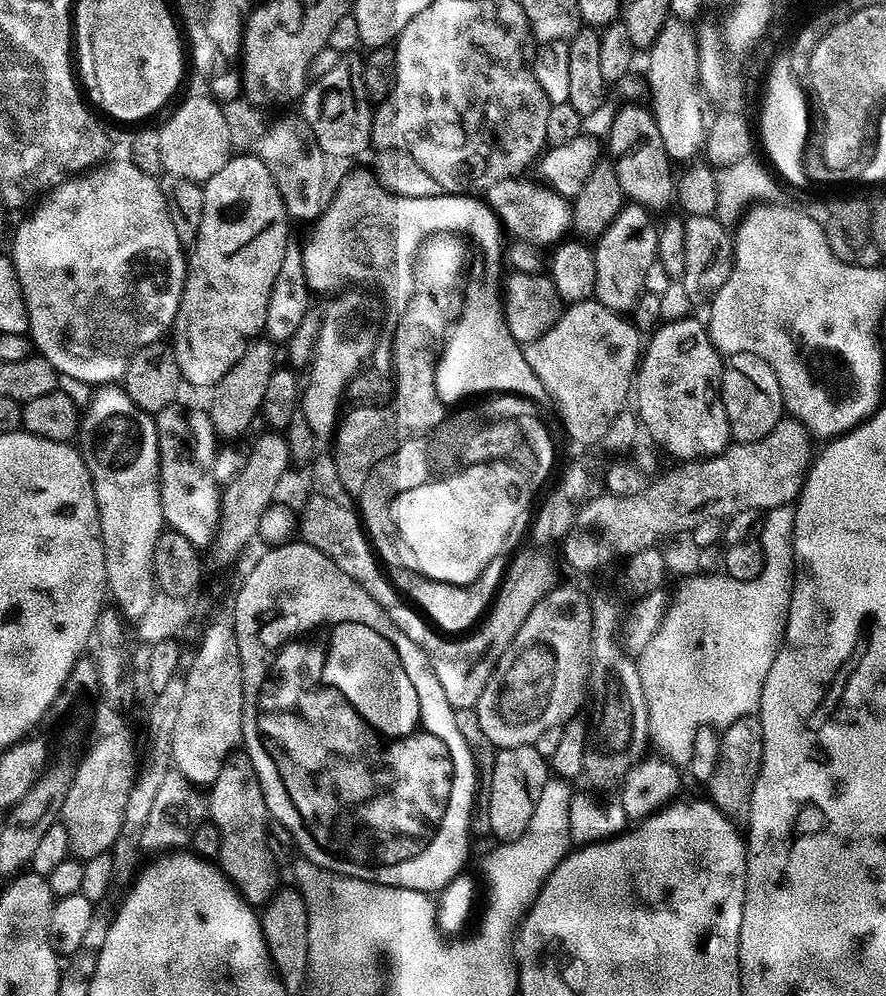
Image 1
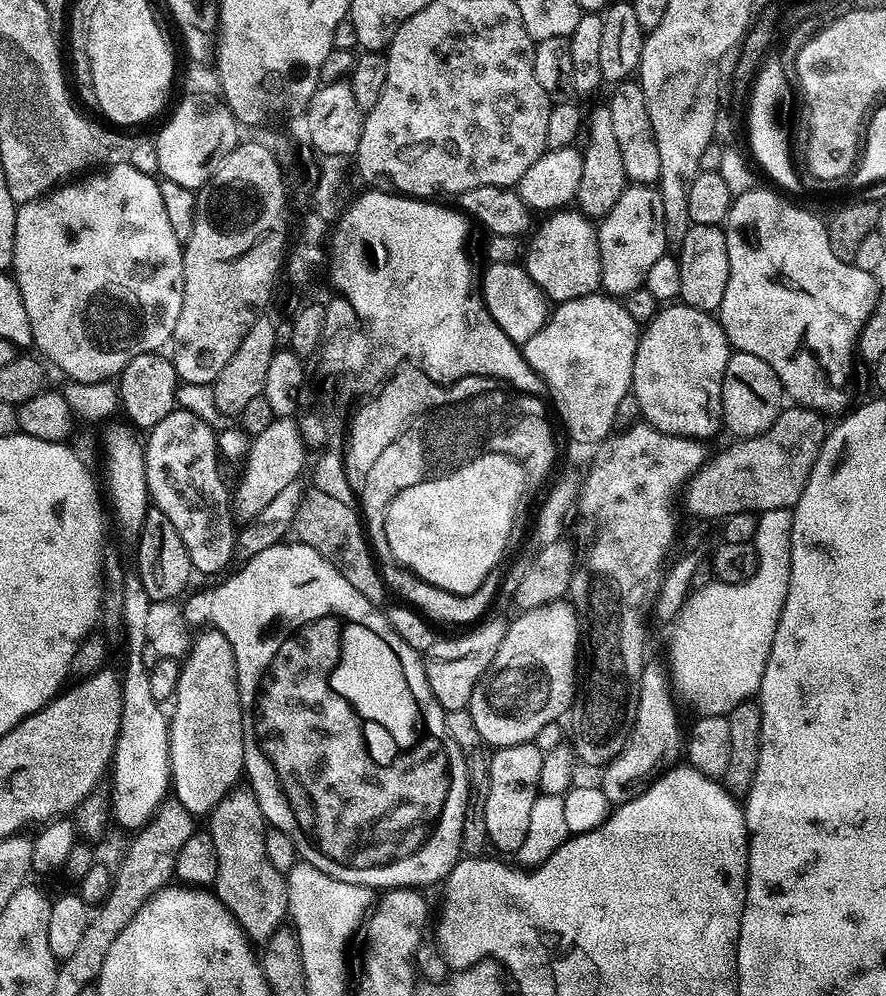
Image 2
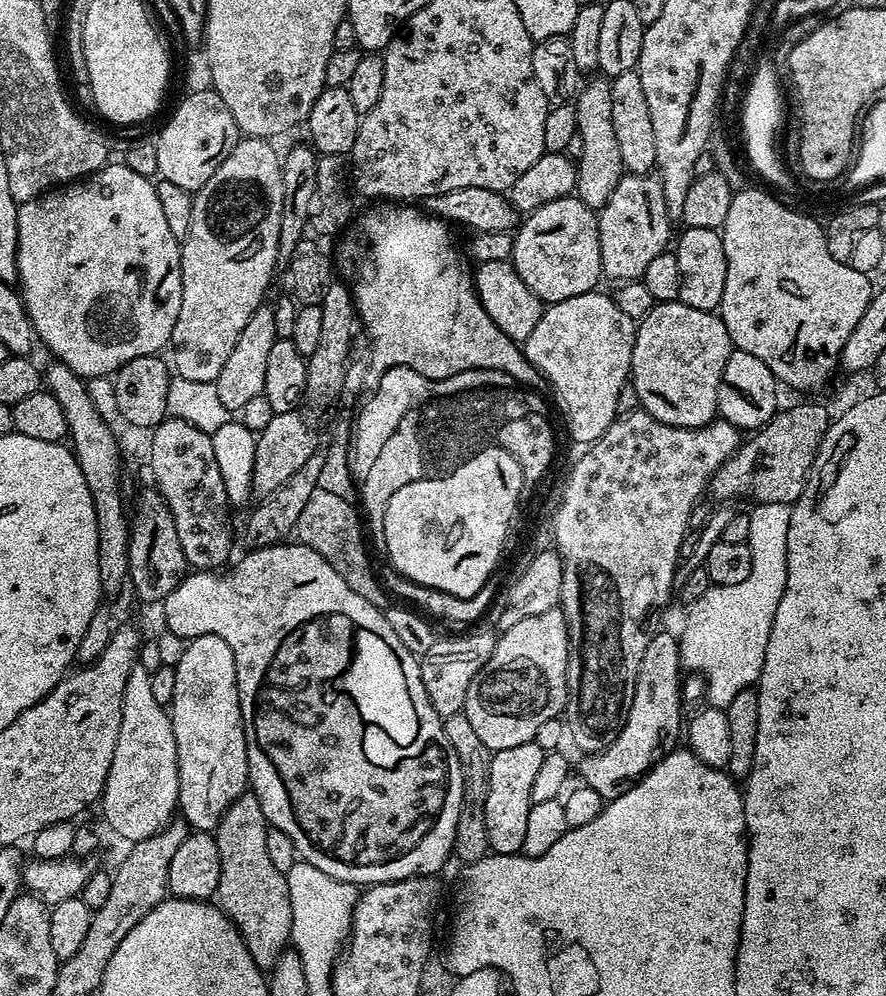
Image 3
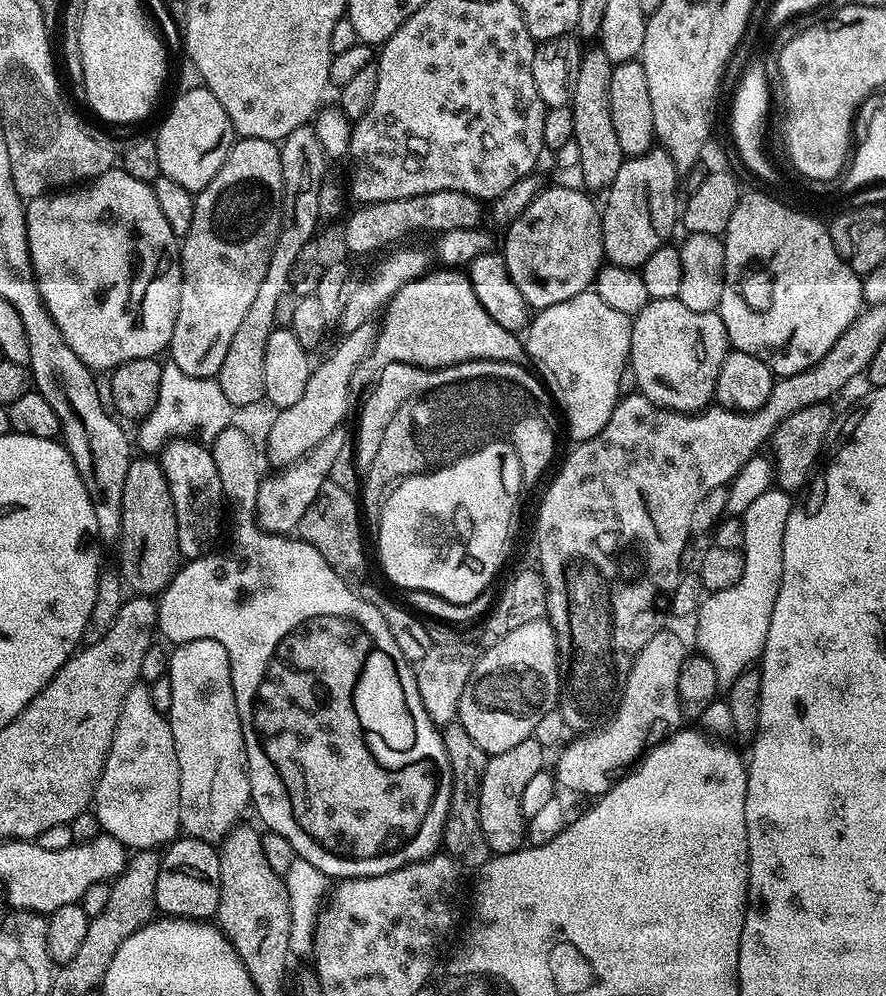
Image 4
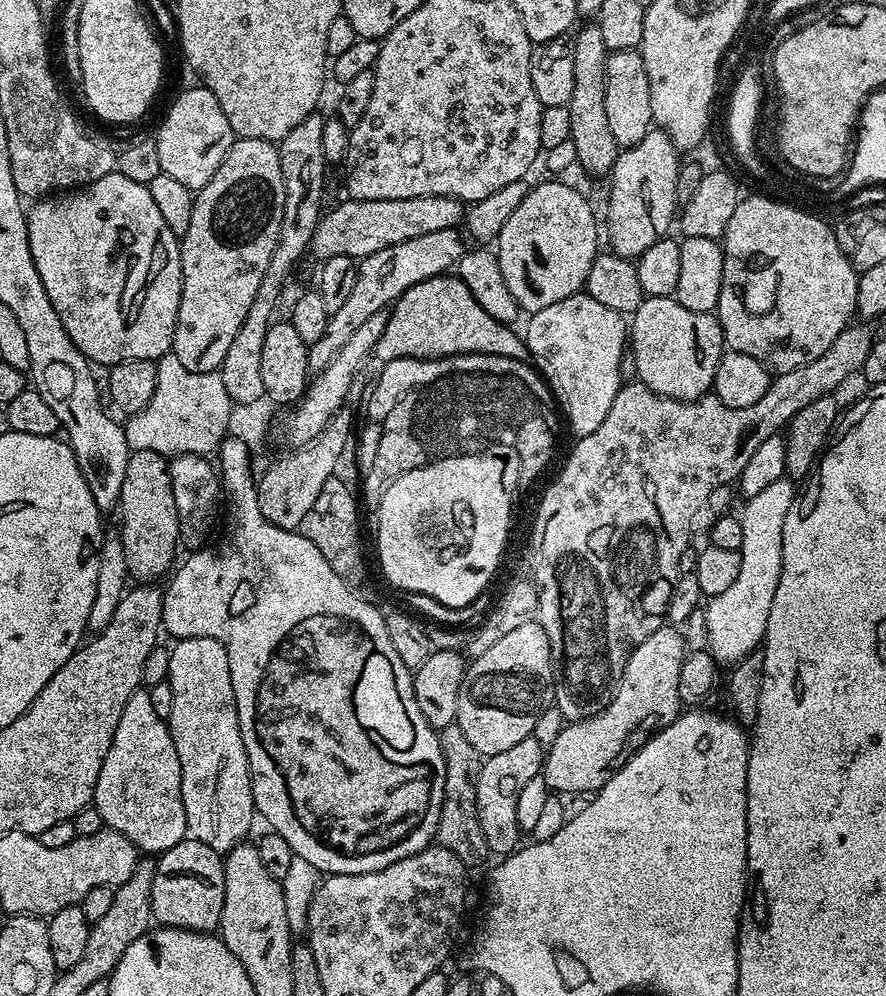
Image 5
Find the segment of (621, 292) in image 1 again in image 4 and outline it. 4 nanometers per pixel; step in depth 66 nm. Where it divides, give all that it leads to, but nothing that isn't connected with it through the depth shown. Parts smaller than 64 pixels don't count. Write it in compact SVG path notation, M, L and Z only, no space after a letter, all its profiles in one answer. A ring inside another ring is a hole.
M659 146L642 156L625 159L624 165L618 170L618 178L614 178L614 182L606 189L608 205L602 208L607 263L639 269L646 258L654 254L654 250L669 243L668 235L678 228L676 179L678 173L672 159Z

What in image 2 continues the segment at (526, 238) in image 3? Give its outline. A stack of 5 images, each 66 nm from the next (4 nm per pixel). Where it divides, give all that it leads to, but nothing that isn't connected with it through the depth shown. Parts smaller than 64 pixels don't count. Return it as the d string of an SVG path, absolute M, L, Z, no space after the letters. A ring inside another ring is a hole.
M556 210L541 220L544 221L541 222L540 229L538 224L535 231L531 233L532 241L526 244L526 251L522 256L524 269L530 274L530 278L534 278L534 282L552 302L597 295L601 291L602 282L602 258L597 225L579 210Z

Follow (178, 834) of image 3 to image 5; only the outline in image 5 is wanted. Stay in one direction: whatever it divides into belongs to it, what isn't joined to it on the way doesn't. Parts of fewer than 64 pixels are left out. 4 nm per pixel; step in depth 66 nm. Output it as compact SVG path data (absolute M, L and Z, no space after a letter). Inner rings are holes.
M137 859L136 868L130 874L130 878L126 878L126 882L122 882L115 889L114 902L110 906L110 910L104 917L91 921L86 952L79 964L71 969L73 977L91 978L94 974L100 974L104 978L111 977L112 971L115 970L122 958L122 954L126 952L126 946L130 946L130 942L134 942L153 927L152 887L154 886L155 873L155 859Z

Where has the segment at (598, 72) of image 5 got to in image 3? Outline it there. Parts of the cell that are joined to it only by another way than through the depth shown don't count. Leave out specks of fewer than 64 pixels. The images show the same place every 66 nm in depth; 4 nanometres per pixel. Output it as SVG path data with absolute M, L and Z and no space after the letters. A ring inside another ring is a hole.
M607 79L592 80L579 89L575 97L578 130L576 135L582 138L582 154L575 161L576 186L575 195L587 208L599 210L610 202L610 194L626 173L622 154L618 151L618 138L614 134L614 110L610 102L610 83Z

